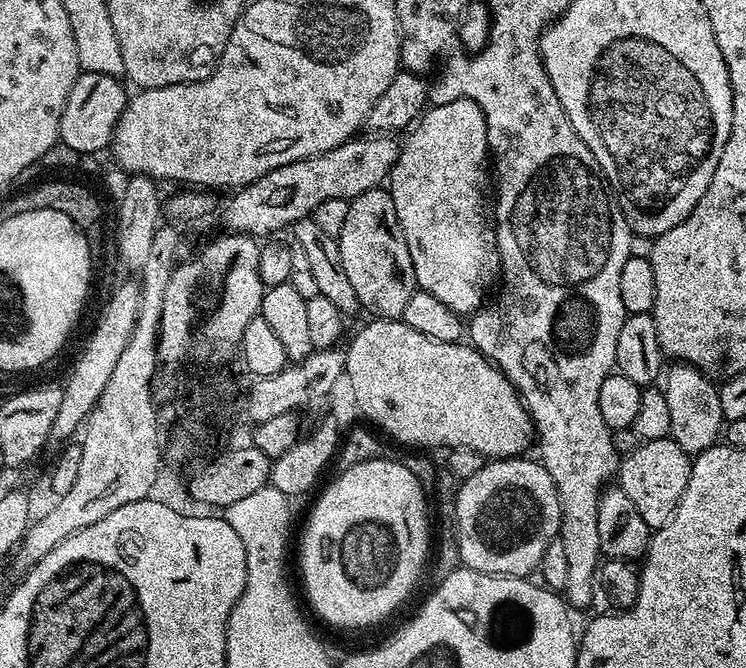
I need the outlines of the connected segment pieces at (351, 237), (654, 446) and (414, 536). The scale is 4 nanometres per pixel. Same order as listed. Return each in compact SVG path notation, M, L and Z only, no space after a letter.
M387 187L371 188L354 199L348 201L346 222L342 226L339 237L342 266L354 290L358 293L361 309L381 320L395 320L403 317L406 302L410 302L416 288L414 266L410 262L410 250L406 246L406 238L402 234L402 226L398 222L398 214L394 210L394 198Z
M671 438L645 440L637 449L623 457L618 469L618 487L626 490L630 502L642 514L642 519L650 530L661 528L676 513L678 502L690 482L692 460L689 453L682 450Z
M381 458L379 460L367 460L366 462L358 462L354 466L350 466L349 468L343 469L339 473L341 476L337 478L336 481L333 482L332 485L329 486L328 489L325 490L324 493L321 494L320 497L316 500L316 505L312 508L312 517L308 520L308 525L304 528L304 541L300 544L300 572L304 575L304 592L308 595L308 600L312 603L312 608L317 612L318 615L321 616L322 619L325 620L328 624L333 624L336 628L368 628L371 624L376 624L379 620L384 620L388 615L391 614L392 611L395 610L396 607L399 606L400 603L403 602L404 599L407 598L408 595L411 594L412 591L416 588L416 583L420 580L420 575L424 572L424 559L429 559L430 556L430 546L428 550L428 502L430 506L430 500L426 497L426 489L420 485L418 482L418 478L414 478L414 474L410 474L410 470L407 466L405 466L399 459L396 458Z

